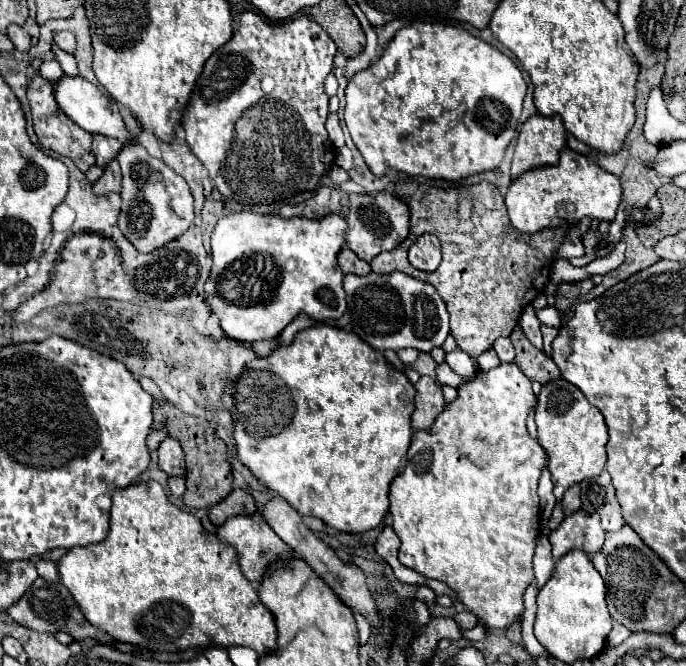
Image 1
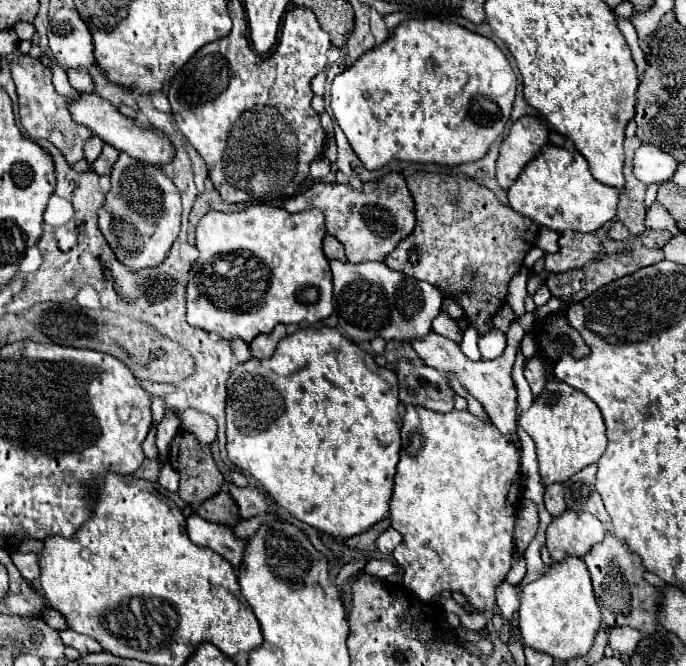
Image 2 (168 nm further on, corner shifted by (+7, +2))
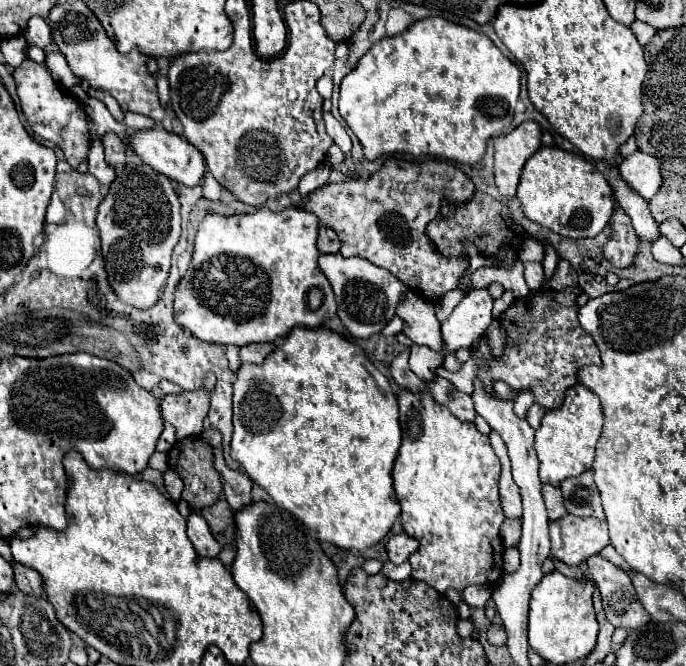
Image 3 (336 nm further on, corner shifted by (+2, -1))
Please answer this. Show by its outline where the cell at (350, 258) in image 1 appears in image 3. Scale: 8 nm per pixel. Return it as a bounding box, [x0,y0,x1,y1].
[317,225,339,253]

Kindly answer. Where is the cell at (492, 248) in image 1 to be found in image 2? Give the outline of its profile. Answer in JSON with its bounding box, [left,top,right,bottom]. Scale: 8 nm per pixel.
[382,172,540,336]

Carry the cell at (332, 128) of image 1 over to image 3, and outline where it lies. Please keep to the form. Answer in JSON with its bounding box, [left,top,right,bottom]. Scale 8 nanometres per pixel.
[325,113,351,153]

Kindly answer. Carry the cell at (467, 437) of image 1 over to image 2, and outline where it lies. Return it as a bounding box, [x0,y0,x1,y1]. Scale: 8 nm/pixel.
[390,406,524,612]

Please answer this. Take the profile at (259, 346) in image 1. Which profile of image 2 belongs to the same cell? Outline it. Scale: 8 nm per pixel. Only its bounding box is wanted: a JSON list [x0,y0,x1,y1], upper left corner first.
[232,338,252,362]

